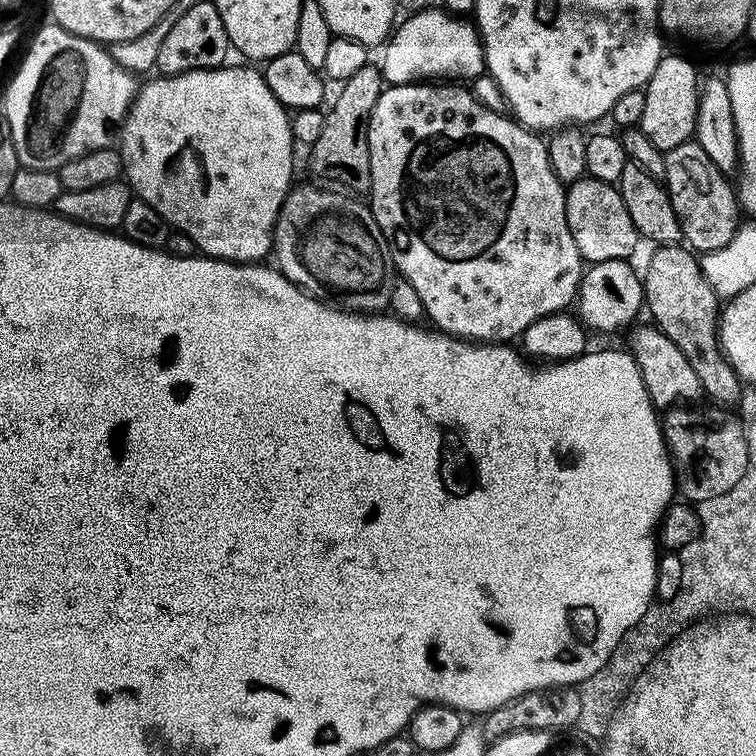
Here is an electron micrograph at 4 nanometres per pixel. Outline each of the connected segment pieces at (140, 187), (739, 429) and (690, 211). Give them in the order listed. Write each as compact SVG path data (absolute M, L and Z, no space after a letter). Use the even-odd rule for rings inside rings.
M221 66L218 68L206 68L199 72L185 72L183 76L165 76L163 74L157 75L157 80L152 80L148 85L141 87L136 93L136 100L132 104L132 107L128 109L128 115L124 117L123 124L120 125L118 133L118 151L120 154L120 162L122 165L122 172L125 177L132 176L130 179L130 187L133 193L138 194L139 199L147 200L150 206L154 206L158 210L158 214L162 214L162 218L173 229L176 228L180 232L185 232L194 243L197 244L201 253L209 256L217 257L221 260L235 260L237 262L260 262L263 261L269 255L272 247L272 228L276 224L276 216L280 212L280 201L282 197L287 193L292 180L292 128L288 125L289 113L286 111L284 105L280 104L275 98L274 94L270 90L270 86L266 86L263 75L259 71L256 72L255 67L244 66L248 68L228 68L229 66Z
M681 402L665 411L662 416L662 431L664 434L664 445L668 448L668 459L672 462L672 475L674 477L674 488L680 492L685 501L698 505L704 499L715 498L720 494L726 494L732 490L743 476L749 472L748 462L748 437L745 425L735 415L735 411L719 406L708 406L710 408L696 408L700 406L689 406Z
M695 139L682 142L664 153L666 174L663 183L668 189L668 197L678 214L682 226L683 243L689 249L703 254L726 246L735 236L742 221L742 205L737 189L729 177L706 155L706 150Z

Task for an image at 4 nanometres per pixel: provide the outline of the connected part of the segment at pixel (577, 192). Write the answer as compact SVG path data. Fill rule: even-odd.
M585 175L583 180L567 185L564 197L566 222L570 226L574 246L578 246L580 251L581 261L594 265L611 260L628 260L631 257L631 252L638 245L638 237L634 222L630 222L630 214L626 214L626 202L622 202L617 185Z

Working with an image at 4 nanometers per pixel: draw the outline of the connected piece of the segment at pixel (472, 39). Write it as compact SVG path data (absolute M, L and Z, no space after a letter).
M437 6L437 8L424 8L421 12L416 12L413 14L409 20L401 19L399 23L395 25L394 31L389 35L386 43L383 45L382 52L384 52L384 57L378 60L378 67L381 72L384 73L385 81L389 85L394 84L414 84L417 82L436 82L441 78L447 78L452 82L471 82L478 76L485 75L486 69L484 67L484 45L480 42L480 33L478 31L477 25L475 23L469 22L467 24L467 19L461 18L459 15L453 14L443 7Z

